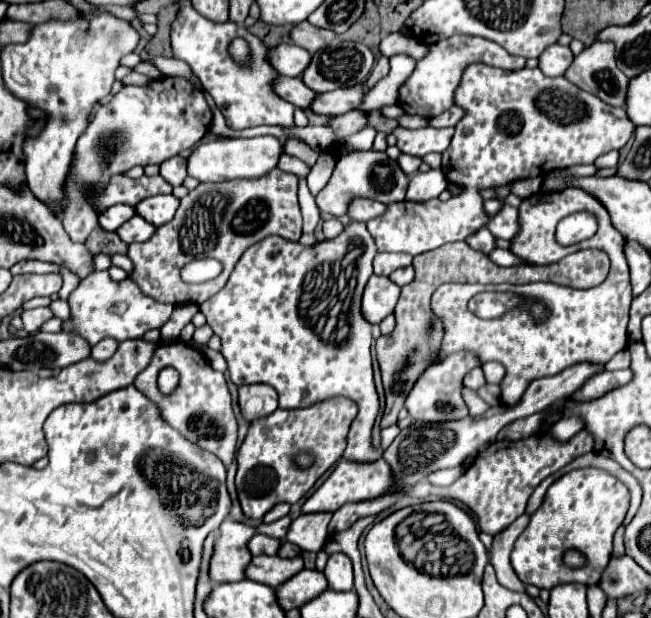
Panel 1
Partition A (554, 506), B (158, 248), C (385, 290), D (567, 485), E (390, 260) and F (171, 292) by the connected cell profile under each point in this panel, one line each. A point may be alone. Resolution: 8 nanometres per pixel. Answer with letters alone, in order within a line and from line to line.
A D
B F
C
E

